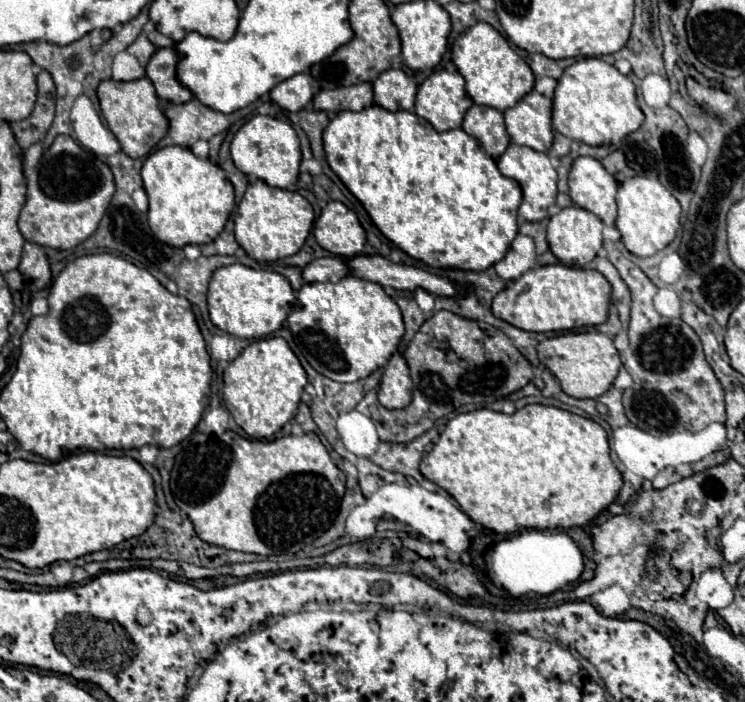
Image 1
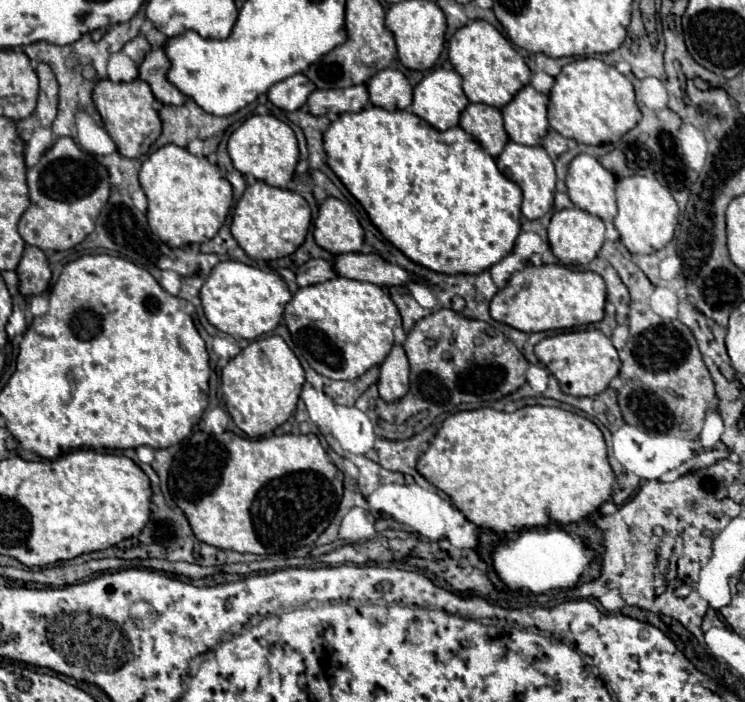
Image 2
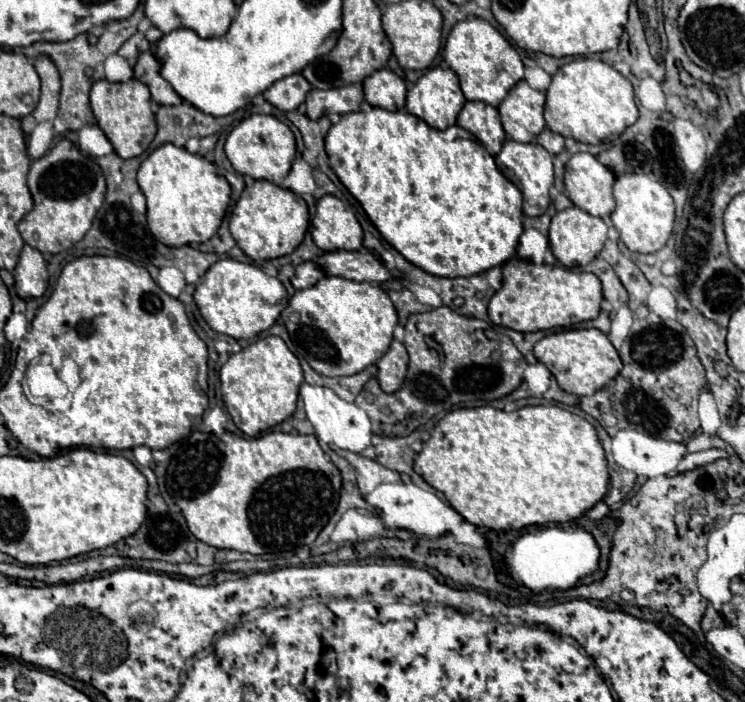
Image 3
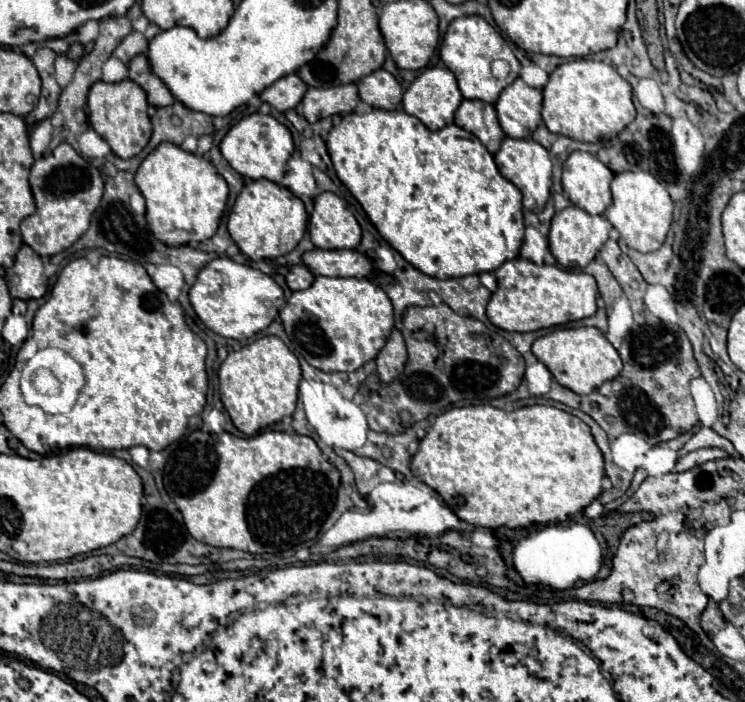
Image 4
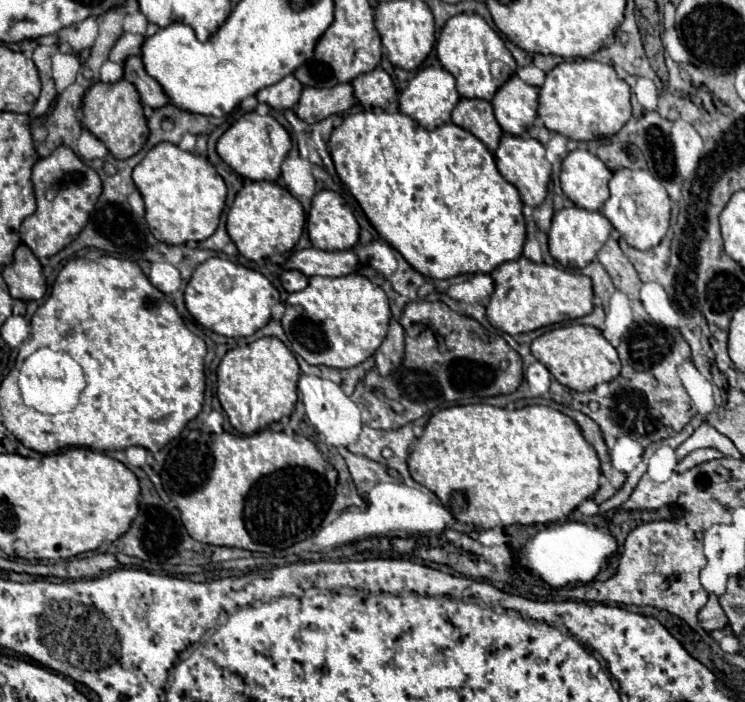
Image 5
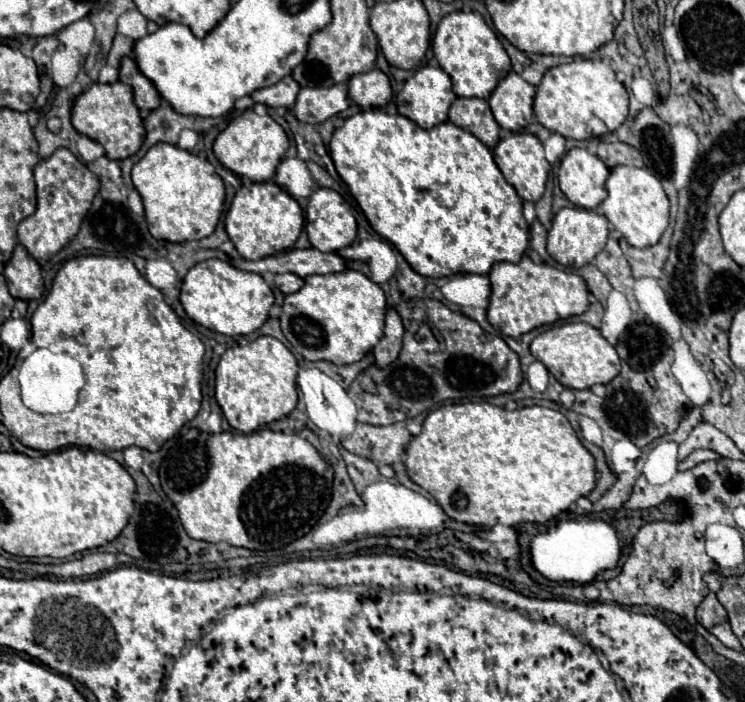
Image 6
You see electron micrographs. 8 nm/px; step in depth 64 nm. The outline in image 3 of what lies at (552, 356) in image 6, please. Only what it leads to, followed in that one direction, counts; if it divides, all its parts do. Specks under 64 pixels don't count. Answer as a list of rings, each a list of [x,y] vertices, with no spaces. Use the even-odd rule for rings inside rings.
[[[596,328],[560,330],[534,344],[534,356],[554,374],[558,386],[576,396],[592,396],[608,386],[622,370],[620,356],[606,334]]]

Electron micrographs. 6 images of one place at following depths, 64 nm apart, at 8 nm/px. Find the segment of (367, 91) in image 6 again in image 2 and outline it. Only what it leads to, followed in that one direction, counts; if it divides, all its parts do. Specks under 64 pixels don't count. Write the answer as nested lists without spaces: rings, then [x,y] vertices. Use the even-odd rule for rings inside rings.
[[[386,68],[374,74],[368,82],[368,96],[374,106],[384,110],[406,110],[412,102],[412,86],[398,70]]]

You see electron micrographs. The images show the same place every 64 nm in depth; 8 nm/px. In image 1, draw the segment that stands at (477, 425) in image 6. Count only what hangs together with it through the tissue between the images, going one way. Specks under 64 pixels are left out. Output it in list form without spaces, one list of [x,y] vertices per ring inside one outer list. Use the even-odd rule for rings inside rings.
[[[528,404],[514,414],[480,408],[454,416],[446,422],[430,454],[422,458],[420,472],[424,478],[444,488],[472,522],[498,534],[512,534],[522,528],[546,530],[584,526],[616,500],[622,484],[622,476],[610,460],[604,428],[590,418],[542,404]]]

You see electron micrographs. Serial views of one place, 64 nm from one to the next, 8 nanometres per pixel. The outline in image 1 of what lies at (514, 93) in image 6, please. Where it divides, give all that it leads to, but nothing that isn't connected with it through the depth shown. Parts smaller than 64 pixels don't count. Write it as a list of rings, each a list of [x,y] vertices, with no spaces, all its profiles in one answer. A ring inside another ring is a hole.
[[[530,90],[524,94],[516,106],[504,112],[506,130],[514,144],[528,146],[532,150],[546,152],[552,146],[552,100]]]

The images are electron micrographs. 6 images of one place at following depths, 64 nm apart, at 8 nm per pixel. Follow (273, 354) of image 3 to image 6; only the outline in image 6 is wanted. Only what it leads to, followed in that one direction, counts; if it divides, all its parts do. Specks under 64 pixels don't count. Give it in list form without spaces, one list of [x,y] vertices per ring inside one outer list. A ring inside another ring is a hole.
[[[260,336],[246,346],[228,348],[216,366],[216,402],[228,424],[238,432],[254,432],[272,420],[280,420],[296,408],[298,362],[276,338]]]

